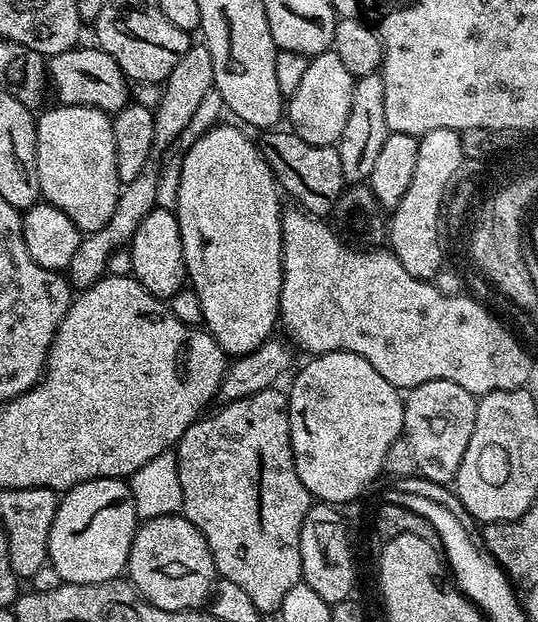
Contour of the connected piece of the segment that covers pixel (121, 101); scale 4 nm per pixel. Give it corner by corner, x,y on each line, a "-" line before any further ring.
79,45
71,51
49,56
48,83
52,91
58,94
57,102
62,105
88,105
107,113
116,113
131,98
131,84
126,74
120,65
116,65
114,58
97,45

